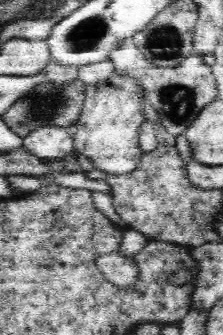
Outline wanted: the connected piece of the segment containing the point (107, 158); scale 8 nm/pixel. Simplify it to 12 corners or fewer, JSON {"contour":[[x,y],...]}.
{"contour":[[128,75],[84,91],[75,154],[125,175],[140,165],[145,91]]}

